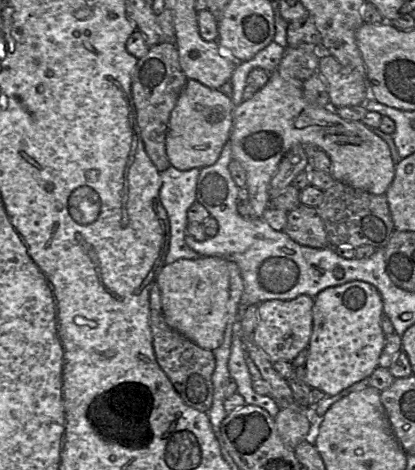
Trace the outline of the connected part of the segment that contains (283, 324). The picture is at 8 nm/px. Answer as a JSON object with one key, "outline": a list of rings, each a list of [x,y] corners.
{"outline":[[[300,295],[292,300],[272,299],[258,305],[258,321],[252,340],[268,354],[272,362],[292,362],[303,349],[308,348],[313,327],[313,304],[314,298]]]}

